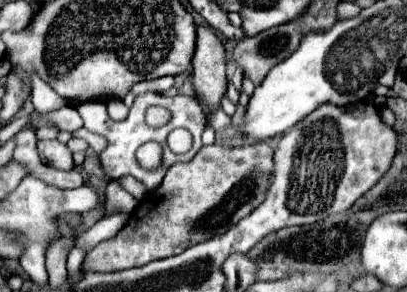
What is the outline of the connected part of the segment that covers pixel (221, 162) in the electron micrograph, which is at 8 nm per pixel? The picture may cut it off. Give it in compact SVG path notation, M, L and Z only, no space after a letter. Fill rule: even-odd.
M246 143L242 147L208 145L194 159L174 163L162 185L138 203L128 223L108 241L98 243L84 259L90 271L122 271L142 267L154 259L180 255L190 245L226 233L242 217L254 211L268 193L274 171L272 147L266 143Z

